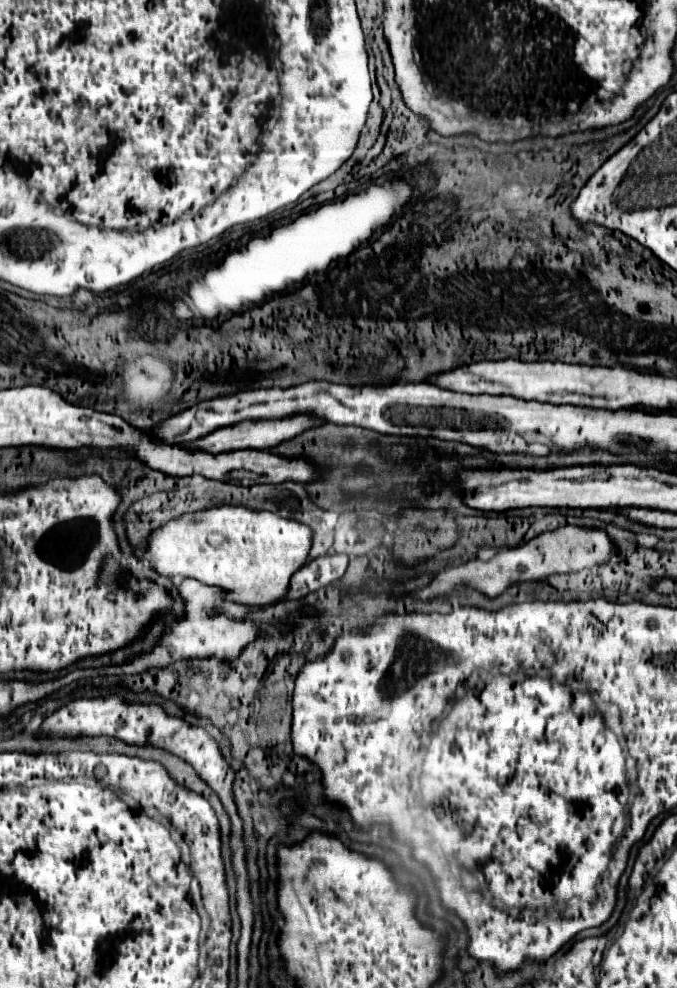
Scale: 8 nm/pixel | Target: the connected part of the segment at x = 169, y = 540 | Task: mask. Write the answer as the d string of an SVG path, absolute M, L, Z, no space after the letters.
M242 506L214 508L198 516L172 520L148 538L148 550L136 552L146 566L158 572L160 584L166 578L196 578L208 586L228 590L234 602L270 604L288 592L290 578L308 562L312 530L294 520L280 518L272 512L254 512Z

